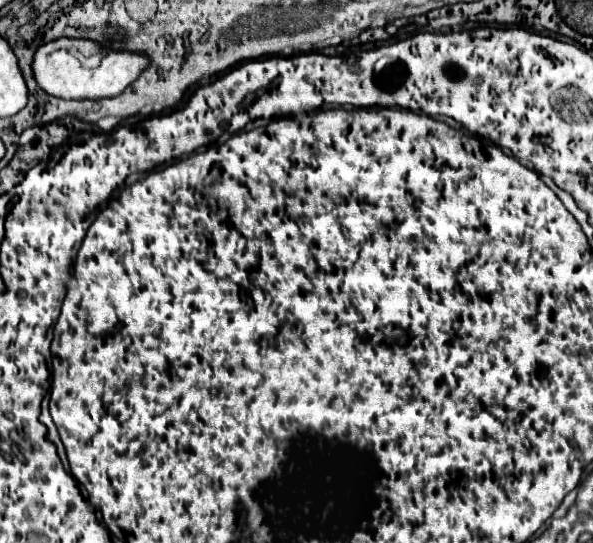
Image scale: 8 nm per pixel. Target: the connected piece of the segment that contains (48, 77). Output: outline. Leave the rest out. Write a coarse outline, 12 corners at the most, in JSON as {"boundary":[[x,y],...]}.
{"boundary":[[53,39],[33,59],[63,99],[115,97],[149,57],[93,39]]}

